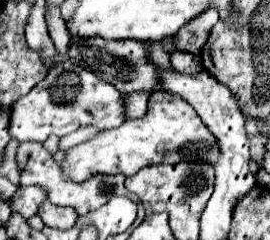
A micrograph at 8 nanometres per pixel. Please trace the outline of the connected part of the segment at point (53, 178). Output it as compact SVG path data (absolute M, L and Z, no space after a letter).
M22 142L16 152L16 164L20 170L20 186L42 186L48 190L48 200L56 206L72 206L80 216L86 216L92 210L98 210L104 206L112 196L126 196L128 190L124 188L124 176L122 174L96 174L94 178L88 178L86 182L70 182L62 174L62 166L52 158L50 152L44 150L38 142Z

